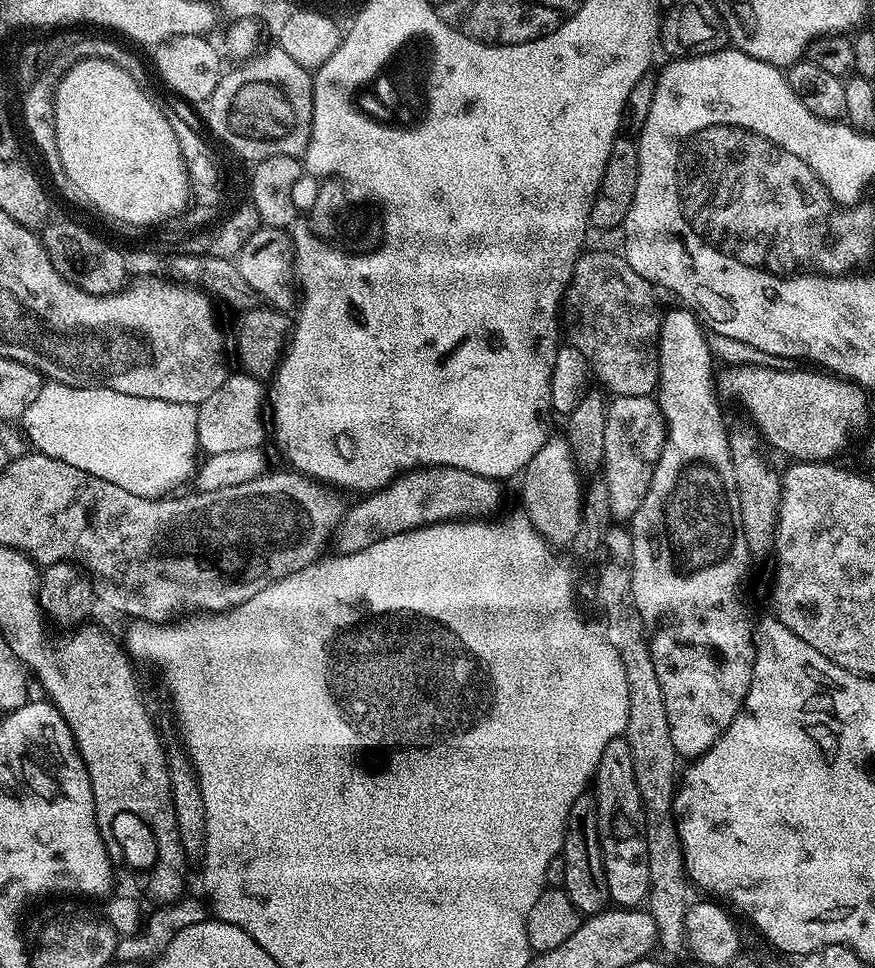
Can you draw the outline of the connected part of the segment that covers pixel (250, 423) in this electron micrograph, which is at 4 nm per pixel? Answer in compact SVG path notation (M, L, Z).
M236 372L231 373L226 382L222 384L222 386L218 387L217 390L214 390L213 394L210 394L210 397L206 398L205 402L202 404L197 405L197 413L196 413L196 421L198 422L198 438L199 438L199 444L200 448L207 454L212 455L214 453L221 453L223 451L227 450L244 450L244 449L250 449L250 448L259 448L261 447L265 442L264 440L264 424L266 428L266 422L260 418L262 414L262 410L266 408L266 388L263 388L265 386L263 384L263 381L259 378L256 378L254 376L251 376L249 373L245 372Z

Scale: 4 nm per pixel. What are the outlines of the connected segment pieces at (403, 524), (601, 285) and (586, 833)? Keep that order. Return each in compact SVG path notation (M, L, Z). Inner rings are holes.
M445 464L421 466L400 473L385 488L377 492L369 492L360 498L356 505L349 507L344 513L339 528L334 533L334 548L337 553L357 553L366 550L366 546L378 542L384 536L393 536L409 532L415 528L426 528L430 524L447 524L449 522L472 522L477 518L488 518L491 512L500 508L501 481L491 480L478 474L470 474L470 470L458 470Z
M585 250L580 253L580 256L576 260L568 287L564 289L562 307L558 313L559 319L562 321L562 336L567 343L574 346L574 350L578 350L578 354L582 354L582 358L586 358L591 375L595 379L597 376L612 391L611 395L613 397L651 397L657 391L660 383L660 321L662 319L662 307L660 308L659 302L656 301L656 295L658 295L658 292L654 285L646 278L642 278L642 274L638 274L638 270L634 270L634 266L630 266L619 251L591 252L591 250Z
M584 791L578 798L574 798L574 806L570 806L570 814L566 818L564 827L564 882L562 890L574 902L574 906L581 914L595 914L605 911L609 907L608 883L604 859L600 849L600 835L598 834L598 810L596 797L591 791Z

